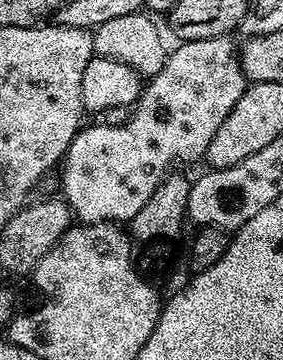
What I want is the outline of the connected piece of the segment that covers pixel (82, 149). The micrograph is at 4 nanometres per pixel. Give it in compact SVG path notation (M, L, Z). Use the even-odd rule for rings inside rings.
M226 35L176 44L176 49L168 52L161 71L157 71L157 75L142 86L139 100L130 110L127 121L120 125L99 123L80 128L61 162L61 197L80 222L89 225L102 221L130 223L133 215L137 215L137 211L149 203L149 195L153 195L164 177L178 166L175 165L178 161L187 165L190 161L202 162L206 158L209 143L213 135L217 135L217 127L225 123L229 111L233 111L237 99L241 99L249 84L239 63L237 45L231 39Z

